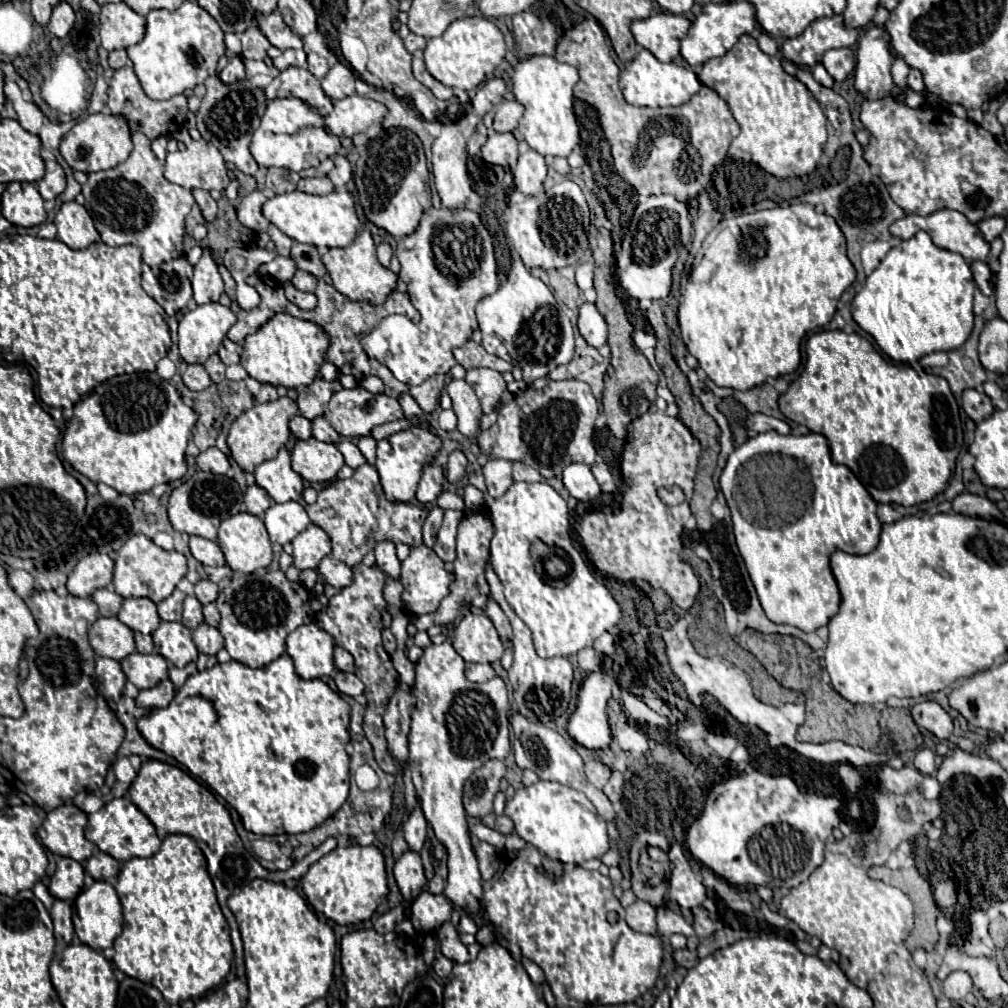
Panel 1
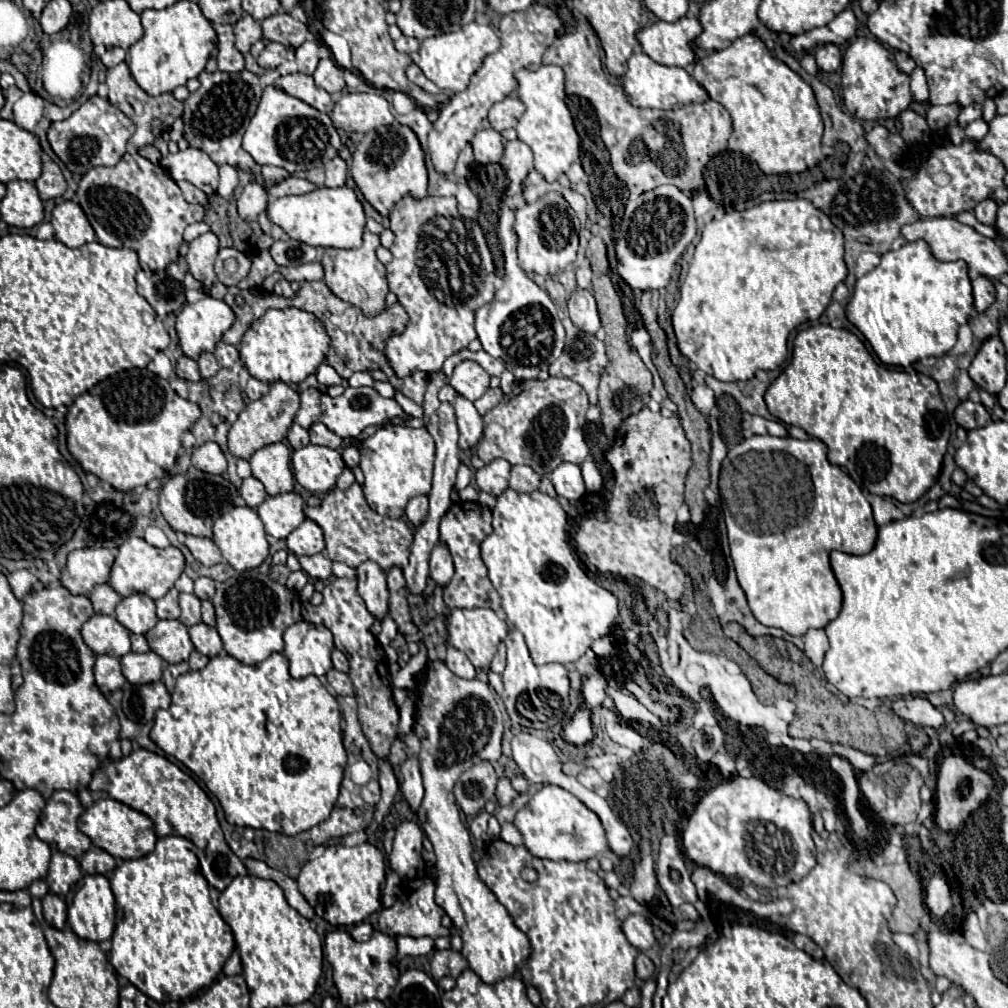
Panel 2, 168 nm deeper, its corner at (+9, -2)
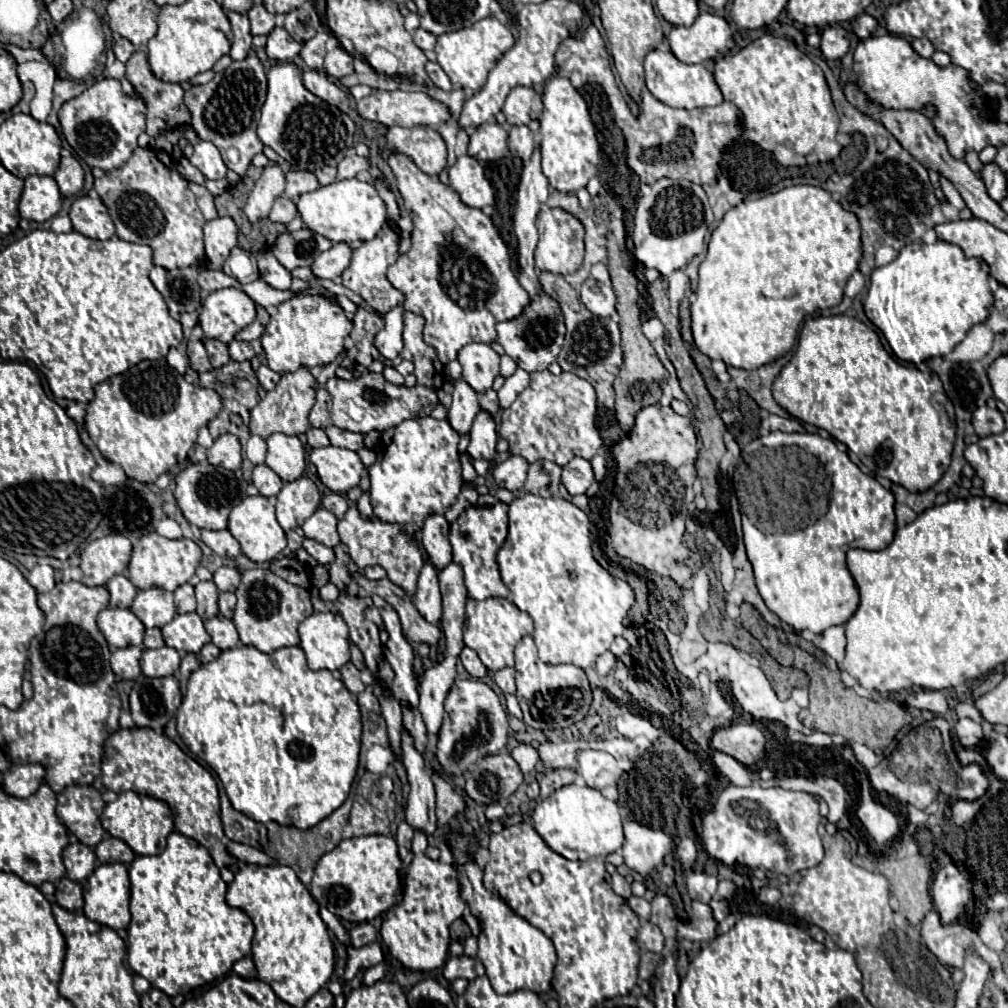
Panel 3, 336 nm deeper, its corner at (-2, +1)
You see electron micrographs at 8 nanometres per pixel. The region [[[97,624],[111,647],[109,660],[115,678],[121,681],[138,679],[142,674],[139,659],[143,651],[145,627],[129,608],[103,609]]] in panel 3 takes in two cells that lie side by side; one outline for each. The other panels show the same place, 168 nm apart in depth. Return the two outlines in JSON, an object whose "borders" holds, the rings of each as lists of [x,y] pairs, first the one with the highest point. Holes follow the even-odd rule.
{"borders":[[[[108,606],[99,613],[97,624],[112,651],[124,647],[143,646],[144,624],[129,608]]],[[[131,646],[111,652],[109,663],[117,680],[133,682],[140,677],[142,671],[139,659],[141,659],[142,651],[143,647]]]]}

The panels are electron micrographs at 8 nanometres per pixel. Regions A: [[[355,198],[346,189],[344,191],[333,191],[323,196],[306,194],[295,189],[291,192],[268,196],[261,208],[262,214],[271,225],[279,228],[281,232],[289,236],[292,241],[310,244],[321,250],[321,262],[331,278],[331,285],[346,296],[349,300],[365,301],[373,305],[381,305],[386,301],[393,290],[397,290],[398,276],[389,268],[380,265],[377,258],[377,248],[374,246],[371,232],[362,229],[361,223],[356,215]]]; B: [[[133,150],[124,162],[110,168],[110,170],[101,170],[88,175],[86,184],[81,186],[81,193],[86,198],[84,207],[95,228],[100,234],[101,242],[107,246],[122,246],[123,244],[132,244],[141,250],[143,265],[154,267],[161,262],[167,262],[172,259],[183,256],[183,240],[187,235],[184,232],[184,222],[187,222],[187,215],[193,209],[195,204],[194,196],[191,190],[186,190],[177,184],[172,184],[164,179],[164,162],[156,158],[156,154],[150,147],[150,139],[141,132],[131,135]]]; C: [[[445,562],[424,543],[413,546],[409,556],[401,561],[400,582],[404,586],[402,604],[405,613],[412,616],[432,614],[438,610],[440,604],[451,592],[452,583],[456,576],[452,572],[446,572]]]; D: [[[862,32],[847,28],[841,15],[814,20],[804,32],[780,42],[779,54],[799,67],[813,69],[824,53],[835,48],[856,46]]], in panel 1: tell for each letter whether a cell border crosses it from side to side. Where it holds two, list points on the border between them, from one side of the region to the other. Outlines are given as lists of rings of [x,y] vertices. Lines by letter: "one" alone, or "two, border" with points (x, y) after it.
A: two, border (362, 229), (347, 245), (321, 250)
B: one
C: one
D: one

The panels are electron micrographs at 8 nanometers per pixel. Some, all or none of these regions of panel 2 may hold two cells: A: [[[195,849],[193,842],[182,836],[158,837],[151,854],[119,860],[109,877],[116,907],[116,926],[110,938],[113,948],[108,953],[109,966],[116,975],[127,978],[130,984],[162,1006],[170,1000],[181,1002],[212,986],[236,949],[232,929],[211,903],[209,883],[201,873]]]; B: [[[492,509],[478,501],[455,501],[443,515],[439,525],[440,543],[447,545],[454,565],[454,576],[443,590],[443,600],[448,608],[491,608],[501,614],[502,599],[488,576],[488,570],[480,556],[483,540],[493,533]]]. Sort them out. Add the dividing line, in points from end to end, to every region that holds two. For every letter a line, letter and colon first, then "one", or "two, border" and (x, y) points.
A: one
B: one

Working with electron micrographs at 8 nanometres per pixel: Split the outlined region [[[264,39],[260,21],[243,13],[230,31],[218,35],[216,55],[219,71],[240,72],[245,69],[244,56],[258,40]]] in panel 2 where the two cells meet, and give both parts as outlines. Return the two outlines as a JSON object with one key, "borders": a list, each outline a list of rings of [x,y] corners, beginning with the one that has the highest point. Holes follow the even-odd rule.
{"borders":[[[[243,13],[242,18],[232,25],[230,32],[234,33],[235,47],[242,54],[249,52],[255,42],[264,39],[260,21],[246,13]]],[[[227,31],[218,35],[218,53],[216,55],[219,71],[240,72],[245,69],[242,52],[235,47],[234,33]]]]}

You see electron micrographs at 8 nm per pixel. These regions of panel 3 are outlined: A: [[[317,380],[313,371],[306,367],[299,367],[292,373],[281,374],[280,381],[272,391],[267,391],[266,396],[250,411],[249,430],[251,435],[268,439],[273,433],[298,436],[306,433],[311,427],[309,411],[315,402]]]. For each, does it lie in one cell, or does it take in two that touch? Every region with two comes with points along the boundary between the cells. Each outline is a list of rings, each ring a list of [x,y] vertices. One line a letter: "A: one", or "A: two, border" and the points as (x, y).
A: one

